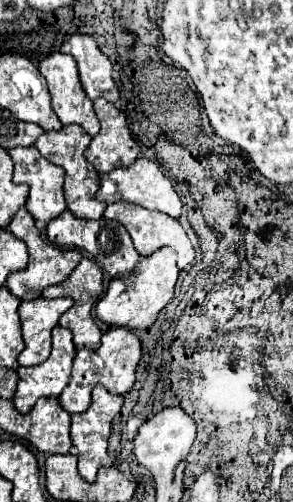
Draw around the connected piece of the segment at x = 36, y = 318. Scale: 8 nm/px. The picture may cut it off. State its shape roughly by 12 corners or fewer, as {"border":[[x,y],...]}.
{"border":[[72,298],[20,302],[20,366],[42,364]]}

